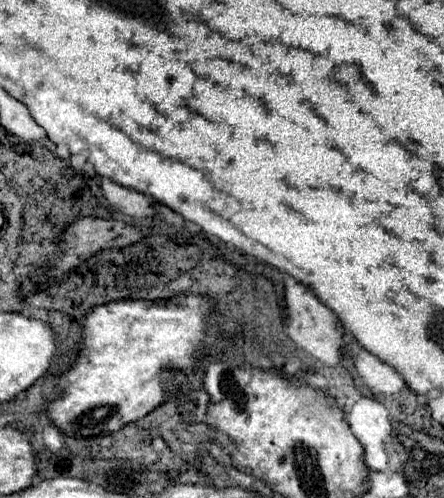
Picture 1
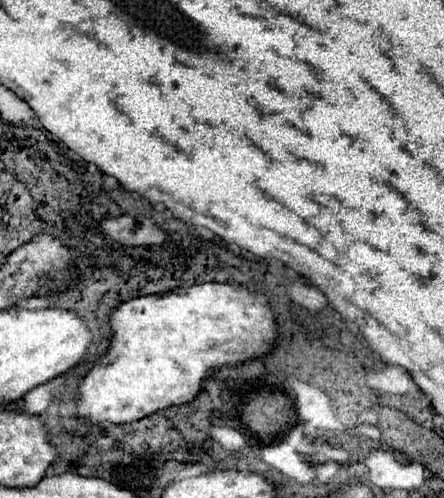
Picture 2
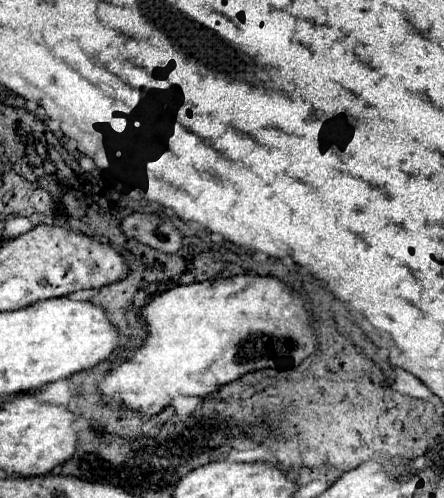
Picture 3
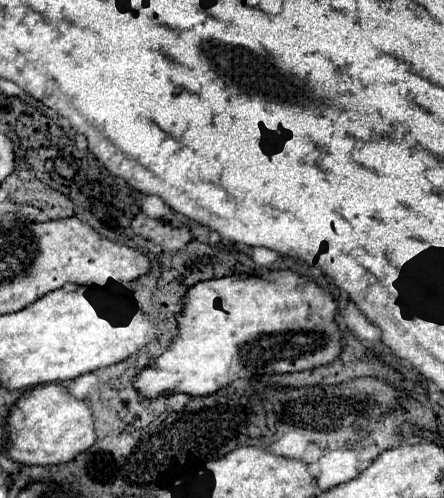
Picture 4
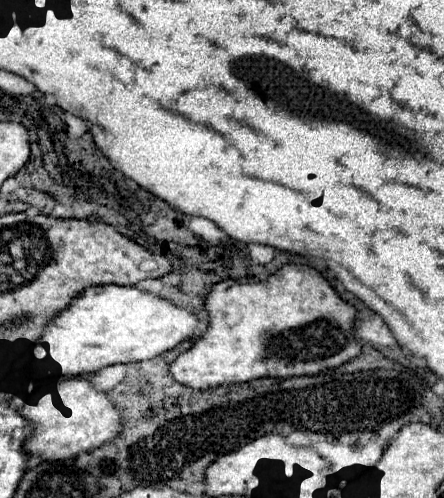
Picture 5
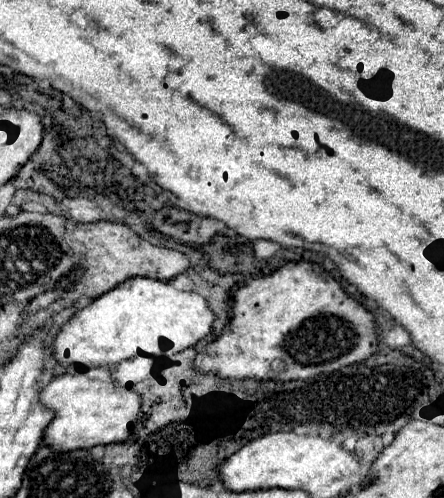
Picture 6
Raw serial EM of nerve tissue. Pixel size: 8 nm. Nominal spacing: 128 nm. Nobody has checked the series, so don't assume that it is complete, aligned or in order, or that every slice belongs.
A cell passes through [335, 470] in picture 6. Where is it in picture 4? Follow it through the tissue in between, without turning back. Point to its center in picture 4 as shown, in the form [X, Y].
[258, 486]

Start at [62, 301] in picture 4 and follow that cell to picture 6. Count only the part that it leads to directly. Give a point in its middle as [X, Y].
[142, 317]

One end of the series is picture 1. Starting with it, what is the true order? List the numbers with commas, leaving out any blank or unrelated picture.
1, 2, 3, 4, 5, 6

